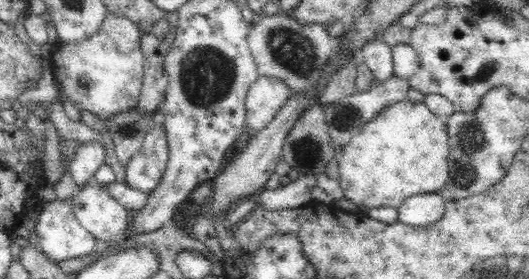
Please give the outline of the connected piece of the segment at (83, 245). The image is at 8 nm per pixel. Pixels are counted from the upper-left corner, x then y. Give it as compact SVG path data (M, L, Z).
M56 198L52 202L42 203L35 230L35 239L38 242L38 247L50 261L58 263L70 260L70 258L76 258L76 256L90 254L90 252L94 251L94 244L97 241L79 223L70 201L60 198Z

